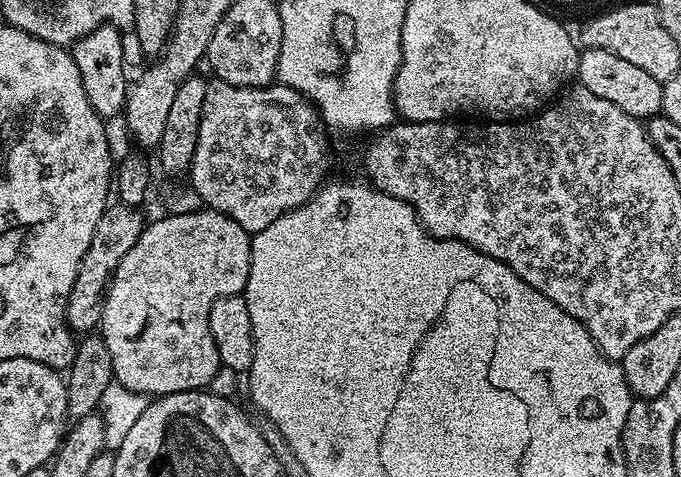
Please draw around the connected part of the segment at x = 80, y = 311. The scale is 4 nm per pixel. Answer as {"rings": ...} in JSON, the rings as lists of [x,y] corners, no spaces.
{"rings":[[[117,203],[105,208],[102,218],[98,218],[98,226],[94,226],[94,238],[90,238],[90,250],[86,250],[82,266],[78,266],[78,278],[74,278],[74,286],[68,295],[66,323],[73,333],[88,334],[99,325],[100,309],[108,282],[116,273],[118,262],[122,262],[130,246],[138,242],[140,233],[146,227],[146,220],[143,220],[140,214],[137,209],[130,208],[127,204]]]}

